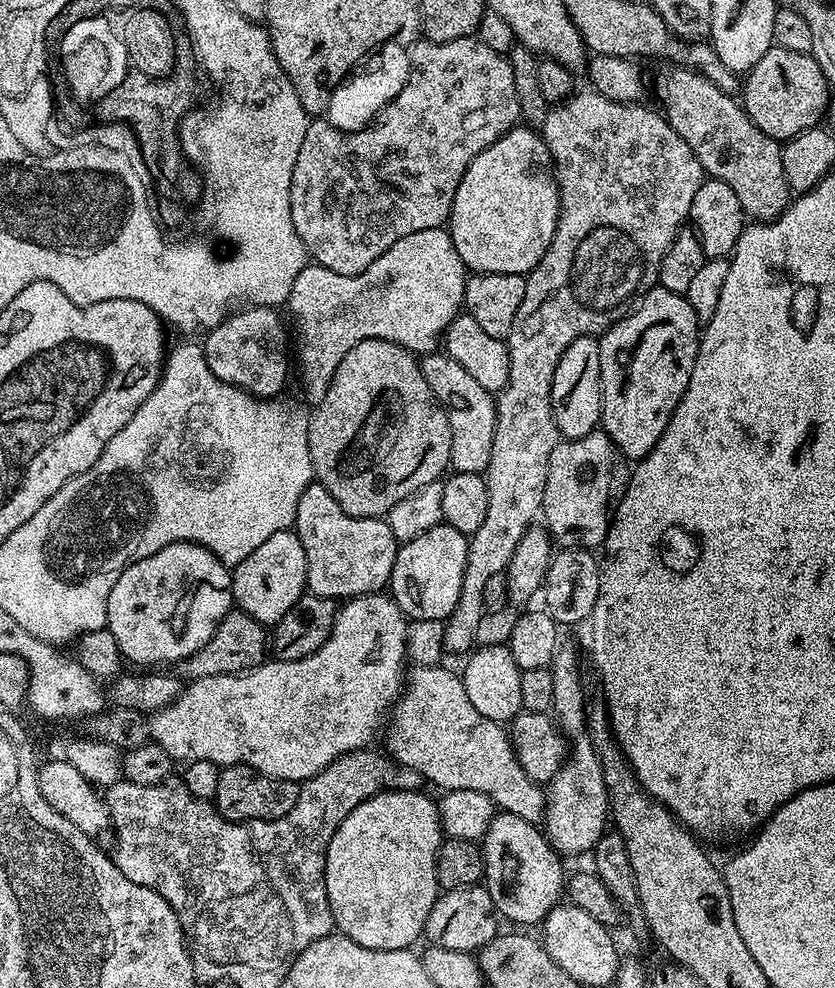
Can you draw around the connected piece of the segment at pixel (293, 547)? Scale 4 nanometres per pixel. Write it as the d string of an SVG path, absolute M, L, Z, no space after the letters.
M295 531L279 532L258 550L254 550L240 564L235 565L232 572L232 595L239 611L253 616L259 624L271 626L276 624L300 596L305 595L306 585L306 550L302 550L302 542Z

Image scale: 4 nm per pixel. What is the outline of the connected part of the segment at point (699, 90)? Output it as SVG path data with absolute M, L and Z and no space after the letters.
M671 62L661 63L659 67L656 72L656 96L660 99L662 115L680 135L682 142L694 150L694 158L698 158L705 173L711 179L726 182L726 186L738 194L738 202L742 202L745 217L756 222L778 219L790 203L790 189L782 170L781 141L762 134L762 130L758 130L758 126L754 126L751 118L744 113L743 103L733 93L718 90L710 78L695 68L677 66Z

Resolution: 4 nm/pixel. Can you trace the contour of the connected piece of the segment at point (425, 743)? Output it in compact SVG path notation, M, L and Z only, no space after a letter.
M412 666L407 669L406 683L390 713L390 723L386 728L387 751L391 759L398 764L410 766L410 770L414 770L427 783L429 780L437 784L440 790L478 790L491 798L497 809L518 814L518 818L528 824L539 825L544 815L546 792L529 778L526 770L522 770L516 751L512 748L509 729L503 723L478 714L478 710L474 710L474 705L470 703L470 697L466 695L463 679L444 667Z

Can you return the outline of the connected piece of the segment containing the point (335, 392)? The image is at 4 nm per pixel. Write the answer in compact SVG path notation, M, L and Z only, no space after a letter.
M358 342L338 362L330 390L313 412L307 421L312 470L346 514L387 517L394 502L449 471L450 422L444 407L426 386L420 360L394 342Z

